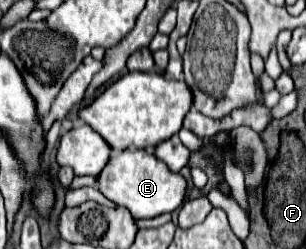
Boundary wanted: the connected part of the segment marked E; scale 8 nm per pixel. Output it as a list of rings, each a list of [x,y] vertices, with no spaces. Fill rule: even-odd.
[[[128,149],[114,155],[98,175],[98,185],[110,201],[126,207],[134,219],[152,219],[162,213],[176,211],[186,201],[188,191],[186,179],[180,173],[170,171],[166,163],[156,159],[156,155],[138,149]]]

